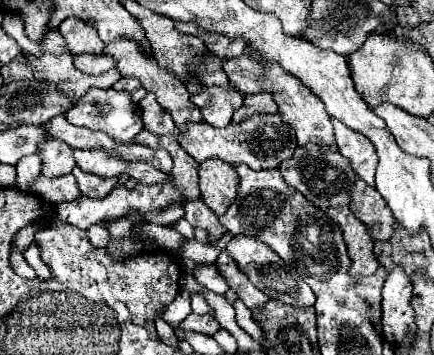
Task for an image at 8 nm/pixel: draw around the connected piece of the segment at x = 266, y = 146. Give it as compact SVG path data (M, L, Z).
M274 113L274 115L254 115L254 117L250 117L250 119L246 119L238 125L230 123L224 129L214 129L212 125L206 125L206 123L190 125L190 129L186 129L186 133L178 135L178 143L198 163L208 161L208 159L222 159L230 165L244 163L254 171L280 167L280 163L290 159L290 155L298 147L296 137L294 137L294 129L290 125L278 121L278 113Z

